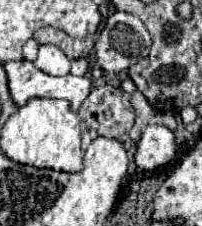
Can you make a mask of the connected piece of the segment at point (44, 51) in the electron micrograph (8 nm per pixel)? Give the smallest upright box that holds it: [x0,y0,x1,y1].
[34,46,70,76]

